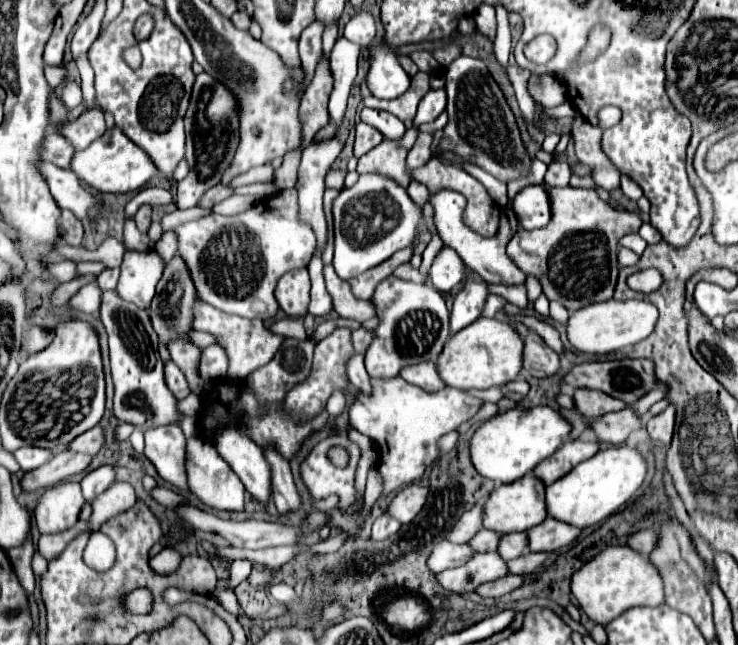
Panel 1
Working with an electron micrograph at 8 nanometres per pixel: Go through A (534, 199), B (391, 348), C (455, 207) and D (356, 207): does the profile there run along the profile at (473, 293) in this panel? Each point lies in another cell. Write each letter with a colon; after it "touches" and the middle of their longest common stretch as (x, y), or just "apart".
A: apart
B: touches (449, 322)
C: touches (480, 275)
D: apart

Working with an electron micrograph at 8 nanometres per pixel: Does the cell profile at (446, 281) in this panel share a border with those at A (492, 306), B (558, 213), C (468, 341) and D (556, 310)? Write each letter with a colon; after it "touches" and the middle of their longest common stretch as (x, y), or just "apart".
A: apart
B: apart
C: apart
D: apart

